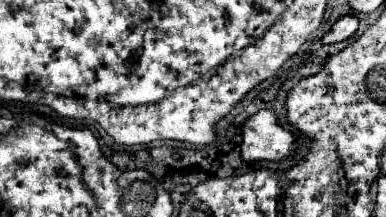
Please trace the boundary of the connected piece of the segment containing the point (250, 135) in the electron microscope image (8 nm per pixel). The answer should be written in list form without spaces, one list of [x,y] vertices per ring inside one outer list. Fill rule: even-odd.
[[[260,110],[248,118],[242,130],[242,156],[246,162],[280,162],[296,152],[296,136],[278,124],[272,110]]]

